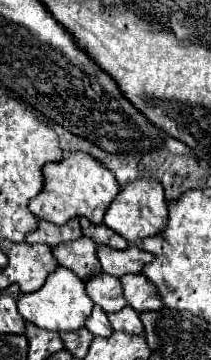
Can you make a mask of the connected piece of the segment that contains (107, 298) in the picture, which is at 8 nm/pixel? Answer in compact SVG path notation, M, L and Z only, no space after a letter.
M99 273L87 281L87 295L105 313L115 313L125 307L125 297L123 297L119 279L111 277L107 273Z

